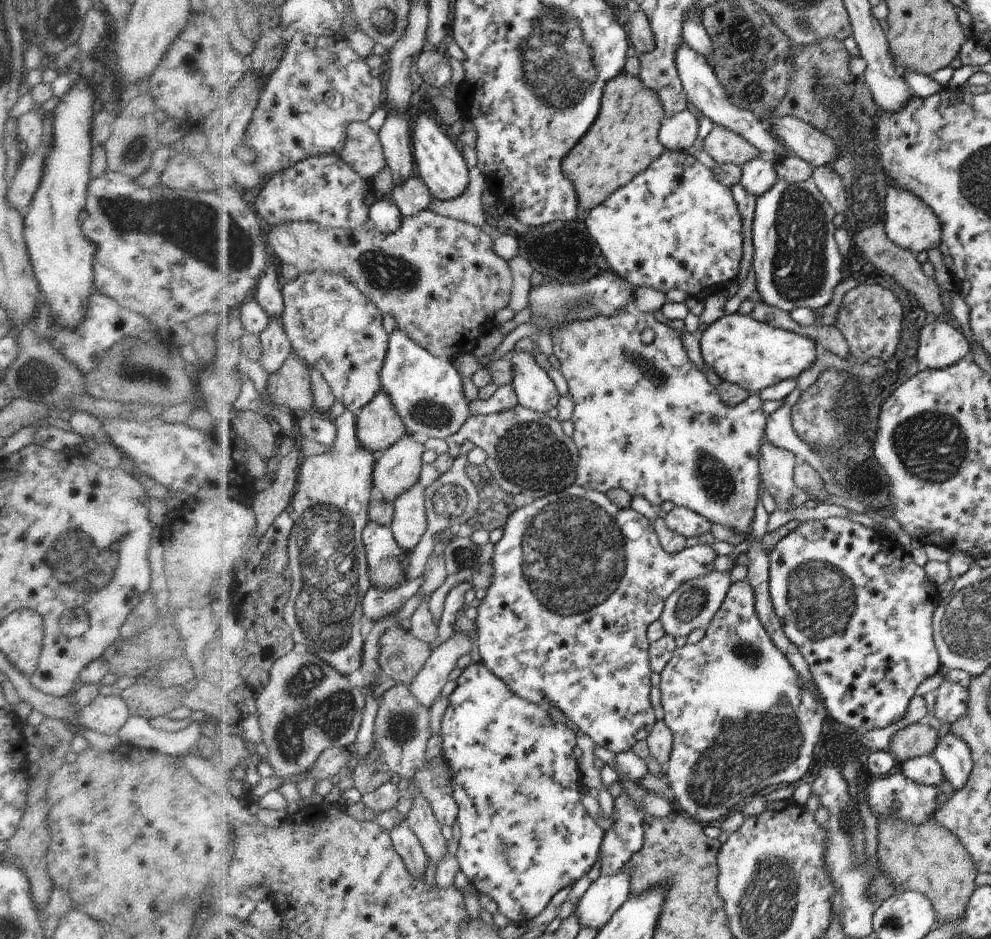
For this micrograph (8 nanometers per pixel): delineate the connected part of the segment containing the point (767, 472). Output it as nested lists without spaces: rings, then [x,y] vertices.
[[[768,438],[761,444],[762,484],[774,497],[778,508],[785,511],[791,509],[786,506],[797,492],[793,471],[797,464],[794,453],[770,444]]]

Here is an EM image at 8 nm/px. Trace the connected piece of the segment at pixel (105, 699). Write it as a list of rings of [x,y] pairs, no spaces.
[[[98,695],[90,704],[79,708],[78,714],[84,728],[114,735],[128,720],[130,711],[122,697]]]

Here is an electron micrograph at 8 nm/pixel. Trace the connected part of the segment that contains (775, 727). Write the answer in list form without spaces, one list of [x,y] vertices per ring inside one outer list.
[[[746,579],[729,588],[704,638],[677,648],[660,677],[662,719],[673,731],[673,752],[664,773],[670,780],[675,808],[684,810],[702,826],[720,822],[736,804],[766,786],[792,785],[812,766],[812,756],[827,718],[825,704],[806,686],[789,657],[774,644],[757,612],[753,585]]]

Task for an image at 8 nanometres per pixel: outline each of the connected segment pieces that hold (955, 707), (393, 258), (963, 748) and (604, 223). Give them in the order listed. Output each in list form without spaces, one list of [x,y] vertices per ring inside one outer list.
[[[945,680],[936,691],[934,716],[941,724],[952,724],[966,716],[969,710],[969,688],[966,683]]]
[[[426,209],[417,215],[404,217],[402,226],[394,233],[382,232],[373,223],[368,224],[366,227],[356,230],[348,230],[343,228],[330,228],[324,227],[317,222],[292,222],[292,224],[277,224],[268,231],[269,243],[274,248],[275,254],[282,260],[283,263],[296,266],[303,272],[334,272],[334,274],[344,274],[349,277],[350,280],[357,284],[362,292],[366,293],[366,296],[370,297],[370,300],[374,301],[374,304],[378,305],[385,312],[385,316],[394,316],[398,321],[400,330],[409,333],[412,340],[417,341],[418,344],[427,348],[430,352],[433,352],[437,357],[454,361],[459,356],[466,353],[473,353],[477,348],[478,338],[486,332],[492,323],[494,314],[502,308],[508,307],[511,300],[510,292],[512,290],[512,269],[509,264],[504,262],[504,258],[500,258],[494,248],[492,248],[492,240],[490,236],[480,230],[478,226],[467,223],[465,220],[457,219],[456,217],[442,216],[438,212],[434,212],[432,209]]]
[[[950,731],[940,739],[933,752],[954,791],[964,788],[973,771],[973,752],[968,742]]]
[[[666,149],[644,172],[590,210],[590,214],[586,214],[586,228],[600,246],[612,272],[631,285],[650,287],[663,293],[676,288],[690,297],[703,299],[712,288],[732,283],[740,270],[744,248],[742,218],[730,189],[693,157],[691,151]]]

